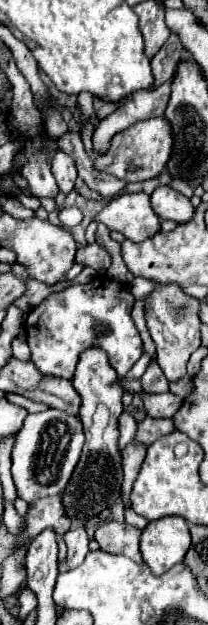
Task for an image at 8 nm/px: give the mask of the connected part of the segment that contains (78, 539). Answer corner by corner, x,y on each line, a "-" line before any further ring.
82,523
80,527
72,527
64,533
64,541
68,545
68,555
66,561
60,563
60,571
68,571
78,567
86,553
88,553
88,535
86,535
86,525

